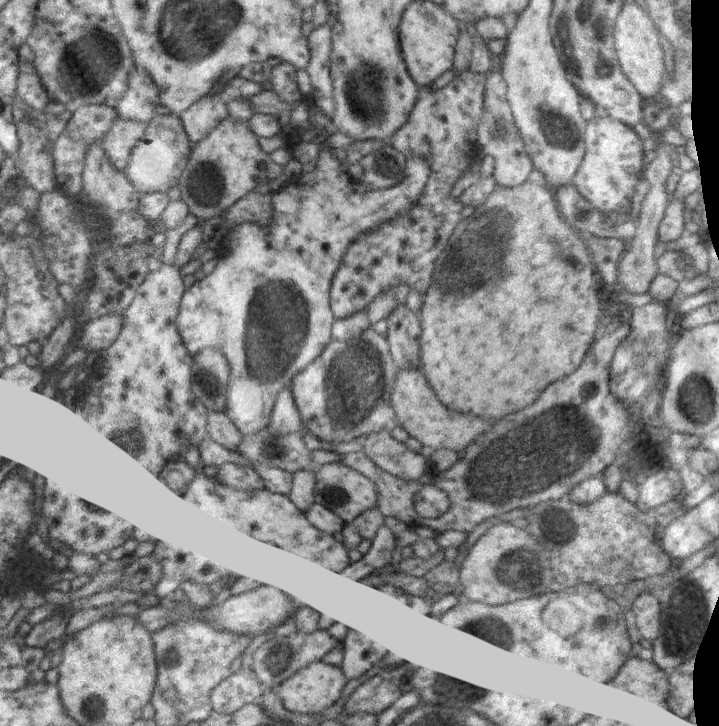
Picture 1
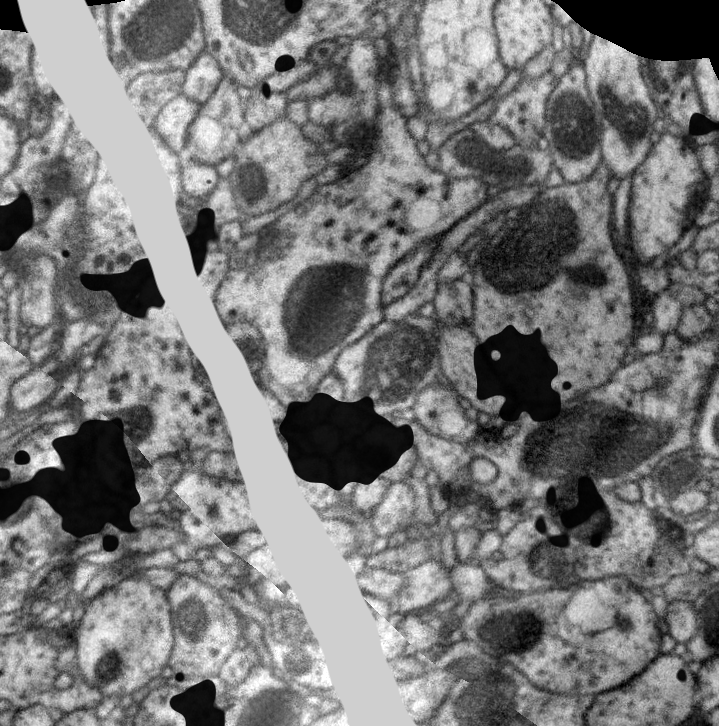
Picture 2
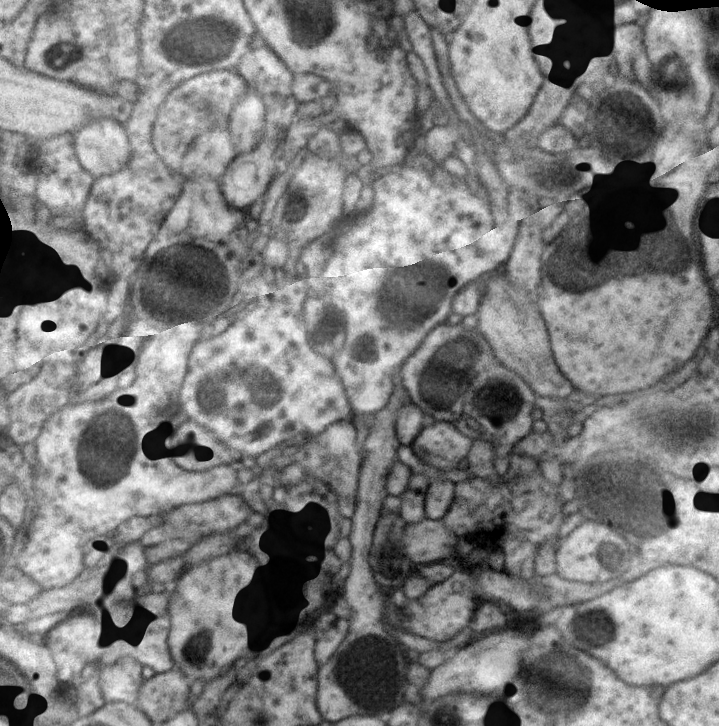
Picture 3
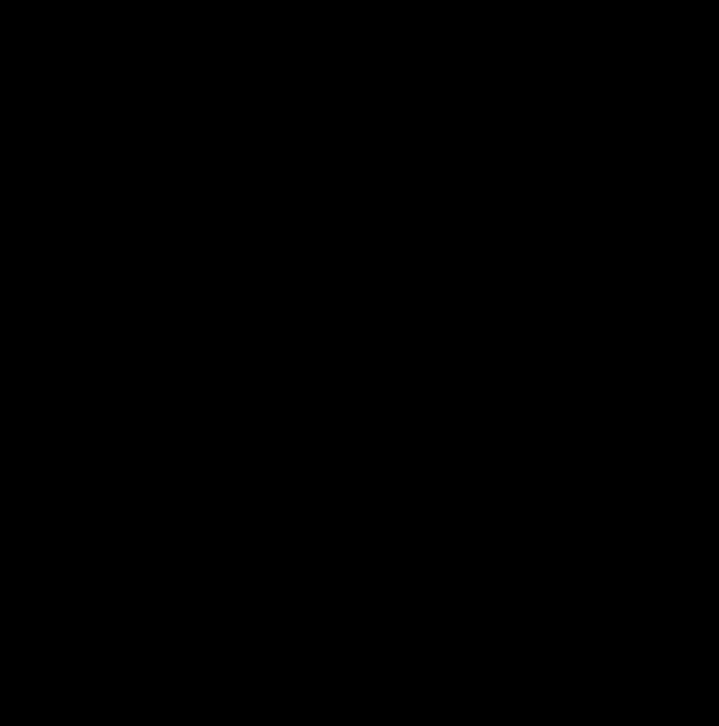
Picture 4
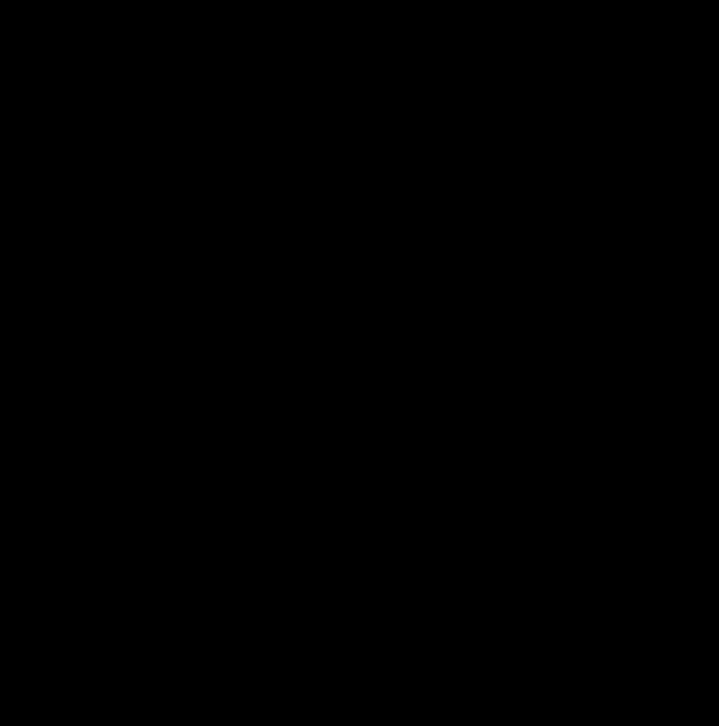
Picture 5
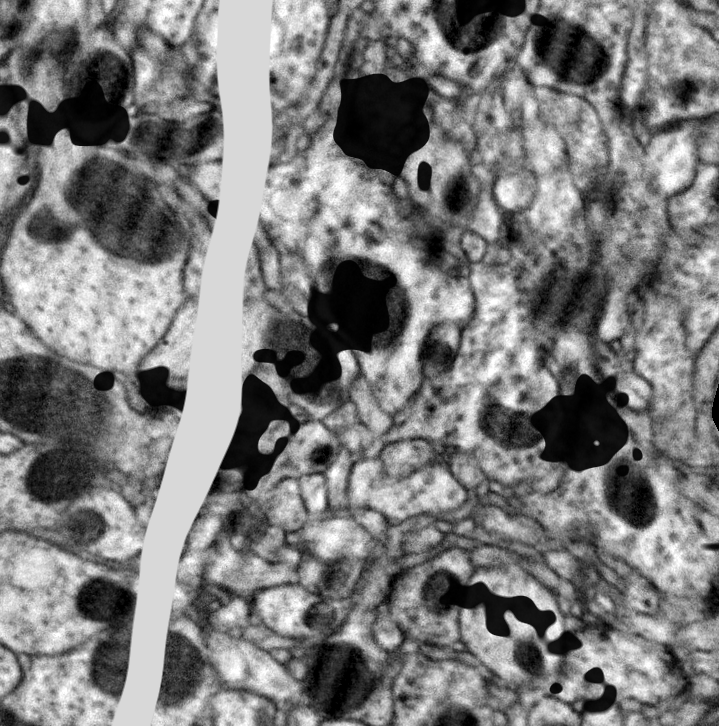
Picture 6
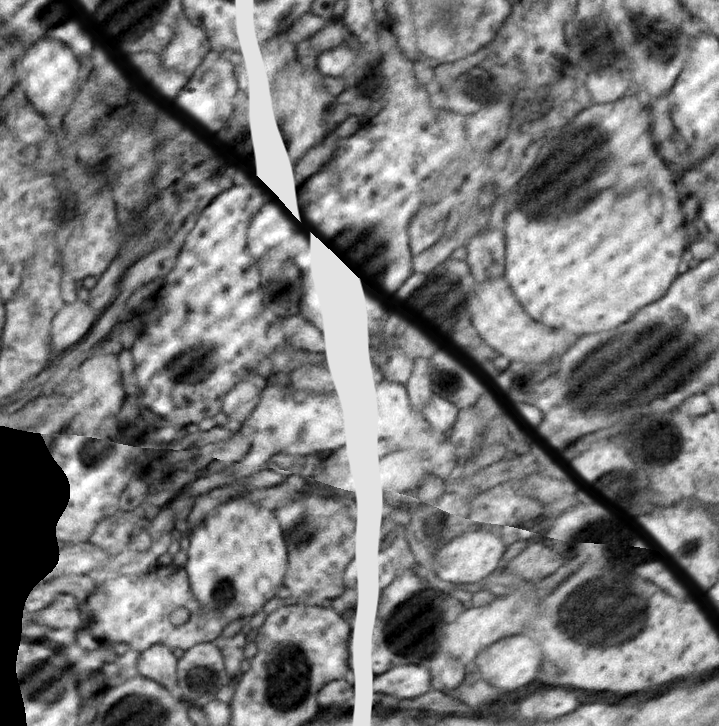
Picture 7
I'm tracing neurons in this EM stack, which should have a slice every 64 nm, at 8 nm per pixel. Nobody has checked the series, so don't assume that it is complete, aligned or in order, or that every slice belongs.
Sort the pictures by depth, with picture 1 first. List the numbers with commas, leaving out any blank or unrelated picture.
1, 7, 2, 6, 3

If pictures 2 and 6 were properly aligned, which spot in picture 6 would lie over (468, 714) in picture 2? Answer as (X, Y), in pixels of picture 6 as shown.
(194, 677)

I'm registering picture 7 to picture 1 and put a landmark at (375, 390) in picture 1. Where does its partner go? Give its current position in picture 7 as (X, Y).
(457, 311)

